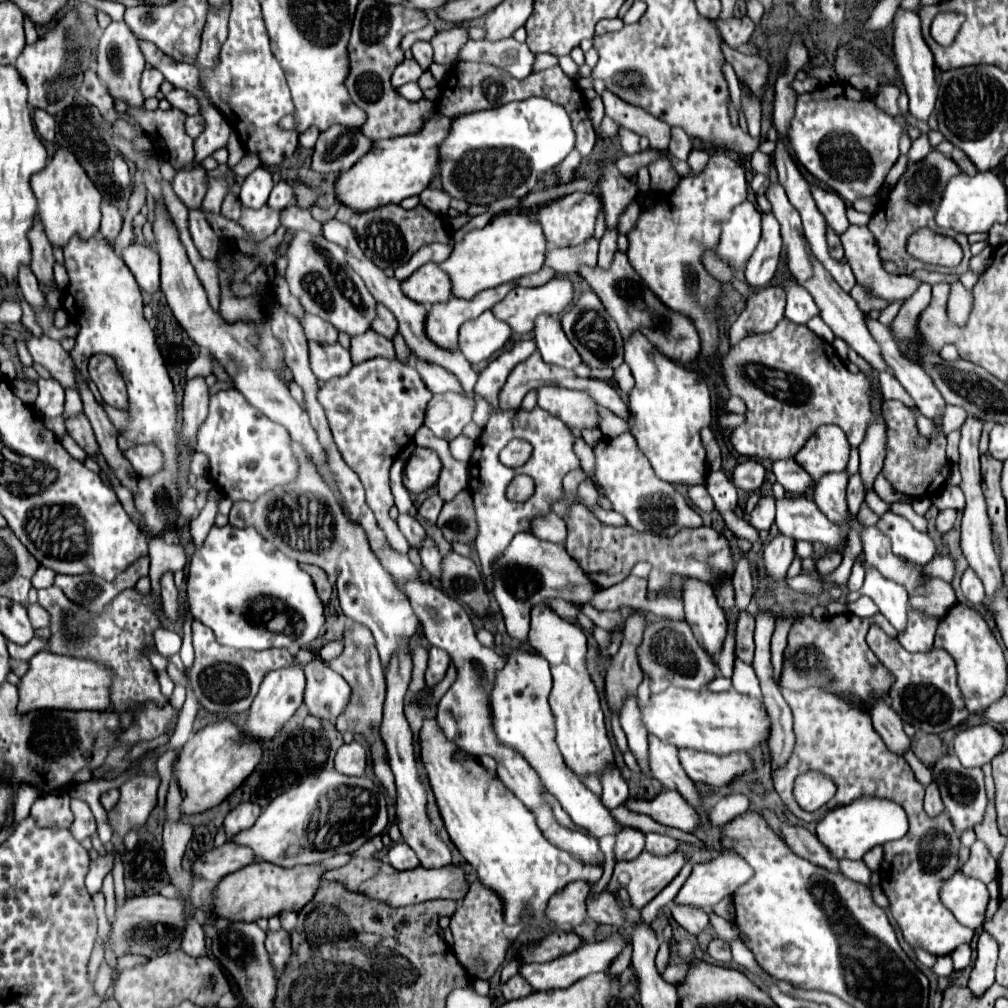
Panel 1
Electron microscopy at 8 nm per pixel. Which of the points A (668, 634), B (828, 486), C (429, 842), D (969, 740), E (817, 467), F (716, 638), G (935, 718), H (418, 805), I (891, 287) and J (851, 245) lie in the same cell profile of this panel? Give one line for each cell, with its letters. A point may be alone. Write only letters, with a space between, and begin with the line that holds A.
A
B
C H
D
E
F
G
I J

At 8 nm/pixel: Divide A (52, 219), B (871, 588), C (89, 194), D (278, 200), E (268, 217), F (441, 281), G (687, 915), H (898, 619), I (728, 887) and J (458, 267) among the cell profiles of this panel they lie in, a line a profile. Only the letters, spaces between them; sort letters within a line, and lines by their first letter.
A C
B H
D
E
F
G
I
J

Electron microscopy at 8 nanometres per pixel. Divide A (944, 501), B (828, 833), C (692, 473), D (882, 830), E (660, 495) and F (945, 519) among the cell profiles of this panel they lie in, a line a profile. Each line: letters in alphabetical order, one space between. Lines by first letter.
A
B D
C
E
F

